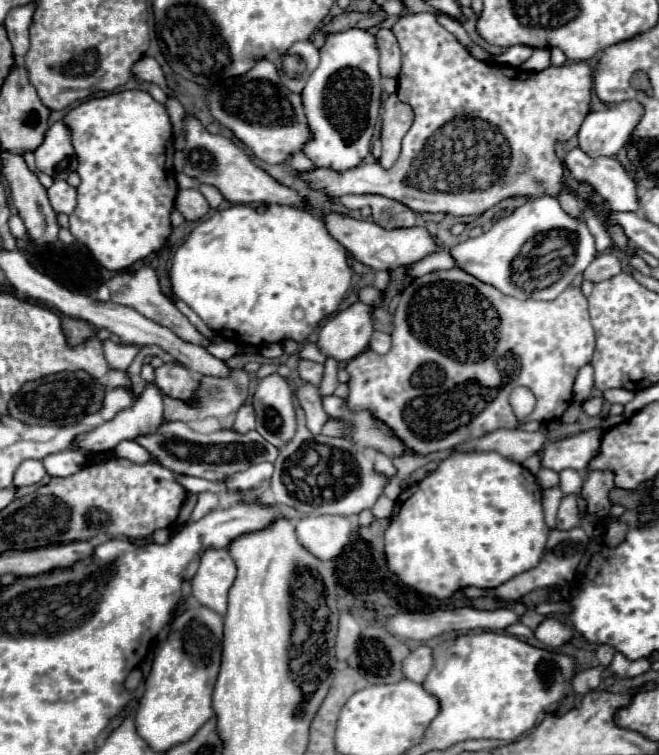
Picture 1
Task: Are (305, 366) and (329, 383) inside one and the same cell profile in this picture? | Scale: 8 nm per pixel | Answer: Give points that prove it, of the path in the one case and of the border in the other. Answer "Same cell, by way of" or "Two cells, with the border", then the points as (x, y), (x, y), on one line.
Two cells, with the border (318, 386), (321, 384), (323, 378), (324, 361)

